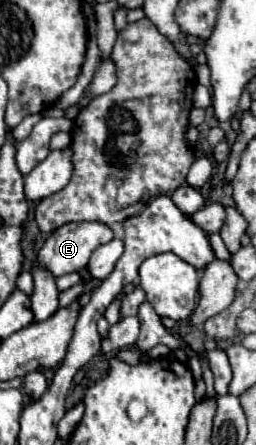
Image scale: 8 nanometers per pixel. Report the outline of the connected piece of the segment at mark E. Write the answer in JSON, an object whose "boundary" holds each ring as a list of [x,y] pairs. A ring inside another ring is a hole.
{"boundary":[[[91,221],[91,223],[65,223],[63,227],[55,229],[47,241],[43,243],[43,247],[37,253],[37,261],[41,263],[41,267],[47,267],[55,277],[65,275],[65,273],[73,273],[73,271],[81,271],[85,269],[93,249],[97,245],[109,243],[113,239],[113,231],[109,225],[99,223],[99,221]]]}

